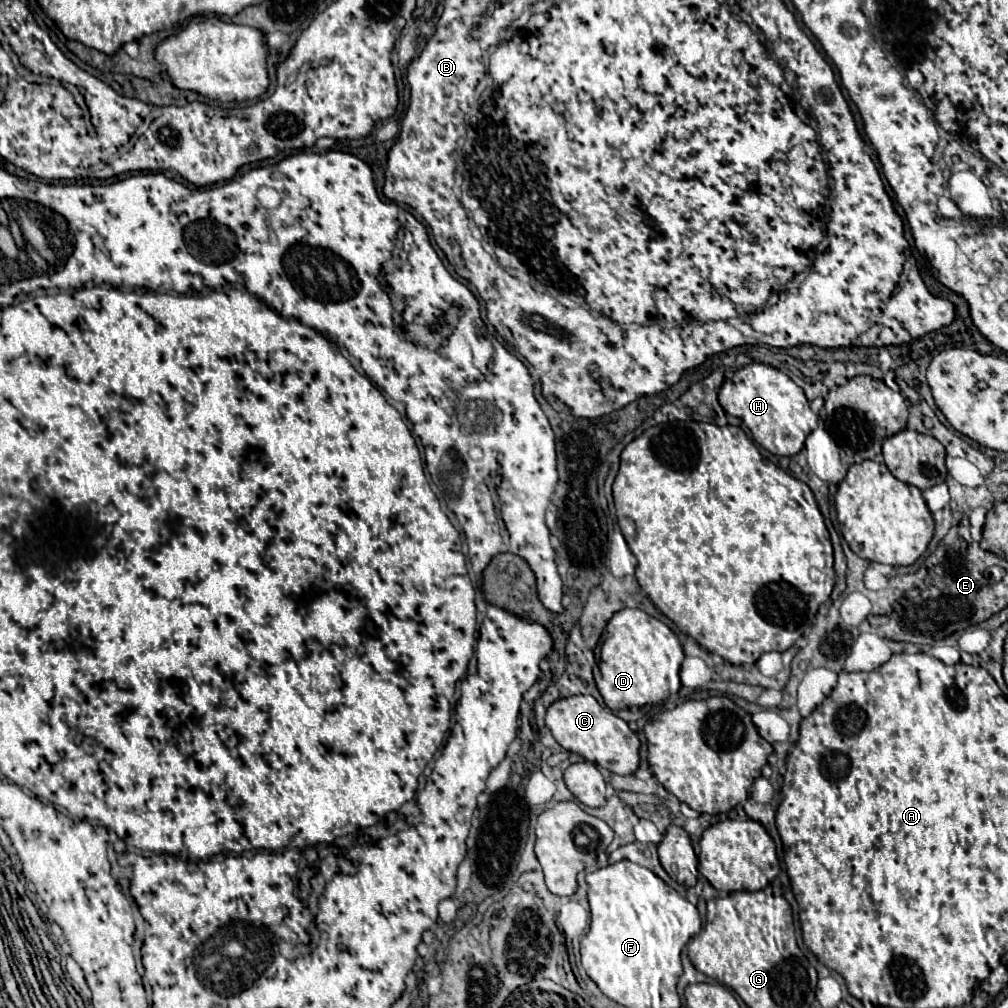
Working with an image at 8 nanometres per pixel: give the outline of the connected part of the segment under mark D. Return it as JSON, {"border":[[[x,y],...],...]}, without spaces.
{"border":[[[624,608],[612,616],[606,626],[606,638],[600,648],[598,670],[602,680],[598,690],[604,704],[614,712],[630,706],[646,706],[666,700],[670,694],[680,690],[680,664],[684,650],[678,636],[658,618],[644,610]]]}

